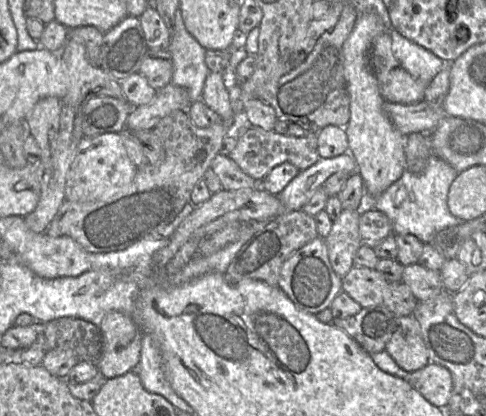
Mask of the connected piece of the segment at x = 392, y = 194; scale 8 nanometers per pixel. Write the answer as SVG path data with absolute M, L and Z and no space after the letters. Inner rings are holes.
M432 155L422 172L414 173L406 168L398 180L365 207L373 207L386 214L395 235L413 234L423 243L430 244L441 230L464 222L451 214L447 204L449 188L457 175L450 164Z

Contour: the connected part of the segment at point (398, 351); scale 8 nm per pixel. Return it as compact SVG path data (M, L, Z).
M413 315L394 319L394 331L385 351L405 371L417 371L429 363L419 322Z

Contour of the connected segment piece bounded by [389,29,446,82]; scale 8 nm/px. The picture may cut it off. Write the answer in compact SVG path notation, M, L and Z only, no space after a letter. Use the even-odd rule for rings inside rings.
M391 29L392 50L402 67L415 79L431 82L444 68L444 60L430 50Z

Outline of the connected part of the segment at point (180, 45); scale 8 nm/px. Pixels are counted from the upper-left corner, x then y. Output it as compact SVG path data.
M180 7L171 29L168 51L173 63L171 83L185 88L191 103L201 98L205 79L211 72L205 63L206 49L187 31Z

